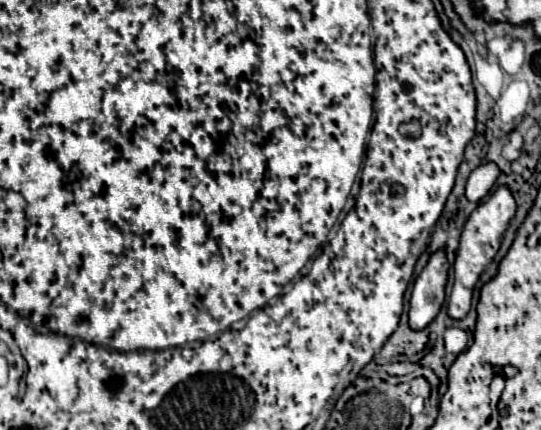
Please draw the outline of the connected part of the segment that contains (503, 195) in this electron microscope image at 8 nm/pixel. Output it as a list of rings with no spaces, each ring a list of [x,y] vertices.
[[[508,186],[496,188],[494,194],[486,202],[482,202],[468,218],[464,224],[462,236],[460,236],[460,246],[456,252],[456,262],[454,262],[454,288],[447,302],[447,313],[452,320],[462,320],[470,312],[472,304],[472,290],[482,274],[482,270],[494,260],[496,252],[500,250],[500,242],[504,232],[510,226],[510,220],[516,216],[516,200],[512,196],[512,190]]]

